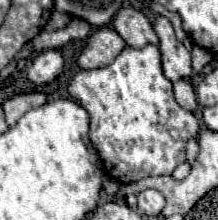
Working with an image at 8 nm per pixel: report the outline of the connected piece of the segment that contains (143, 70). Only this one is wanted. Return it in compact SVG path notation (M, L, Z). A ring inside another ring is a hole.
M148 45L144 49L126 47L112 65L76 73L72 83L68 85L68 91L90 113L88 135L98 155L104 161L106 173L124 185L140 181L144 177L172 175L172 171L180 163L184 163L188 139L196 139L200 131L198 117L194 113L188 113L176 103L172 93L172 83L162 73L160 49L156 45Z

